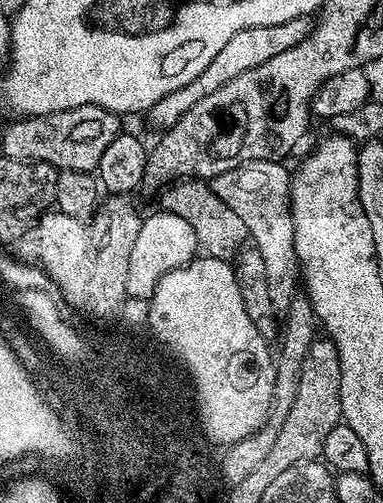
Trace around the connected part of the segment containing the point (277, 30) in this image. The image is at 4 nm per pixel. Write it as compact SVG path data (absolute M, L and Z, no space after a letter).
M298 16L286 23L265 27L248 27L243 31L238 31L236 35L232 35L232 38L228 39L223 50L216 55L215 59L212 59L208 67L196 79L192 79L192 83L184 83L184 87L164 95L164 99L160 99L150 108L148 118L150 117L151 123L158 128L158 131L173 129L183 115L192 111L192 107L196 107L196 103L200 103L200 99L214 94L215 91L220 91L220 87L224 87L224 83L231 82L244 71L259 66L260 63L266 63L273 56L280 55L281 52L294 47L296 43L302 42L311 33L313 22L311 16Z

